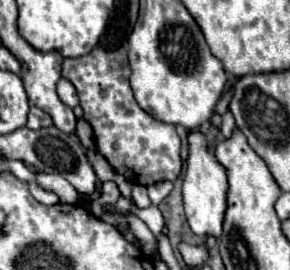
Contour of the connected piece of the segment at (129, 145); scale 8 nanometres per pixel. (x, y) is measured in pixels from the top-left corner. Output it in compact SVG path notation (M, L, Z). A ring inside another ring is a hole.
M96 47L92 53L76 59L64 59L62 75L74 83L84 119L94 129L96 149L106 161L136 185L154 185L158 181L176 181L182 169L180 137L174 125L156 121L134 99L130 87L130 65L126 49L104 51Z

